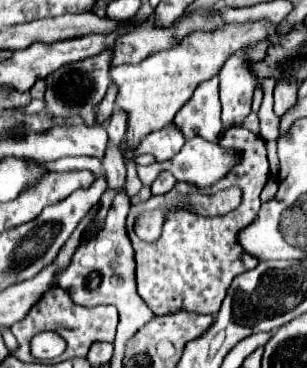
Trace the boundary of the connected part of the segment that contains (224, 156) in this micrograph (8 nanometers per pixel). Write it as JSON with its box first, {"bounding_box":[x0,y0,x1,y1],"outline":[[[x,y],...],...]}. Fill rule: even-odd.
{"bounding_box":[138,137,240,187],"outline":[[[194,137],[190,141],[184,143],[184,147],[180,149],[180,153],[168,161],[162,161],[162,163],[152,163],[152,165],[138,165],[138,177],[144,185],[150,185],[162,171],[168,171],[172,173],[178,181],[186,181],[186,183],[192,183],[196,187],[210,187],[214,185],[216,181],[220,181],[222,177],[226,177],[226,173],[232,171],[232,167],[236,165],[236,161],[240,161],[240,151],[236,149],[224,149],[222,145],[216,145],[216,143],[208,143],[204,141],[202,137]]]}

